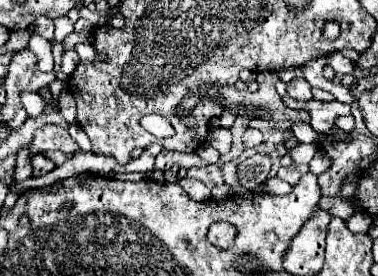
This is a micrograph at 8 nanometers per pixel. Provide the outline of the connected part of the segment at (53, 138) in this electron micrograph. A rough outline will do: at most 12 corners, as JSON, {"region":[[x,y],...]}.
{"region":[[44,125],[34,133],[28,155],[50,149],[72,155],[80,147],[60,125]]}

